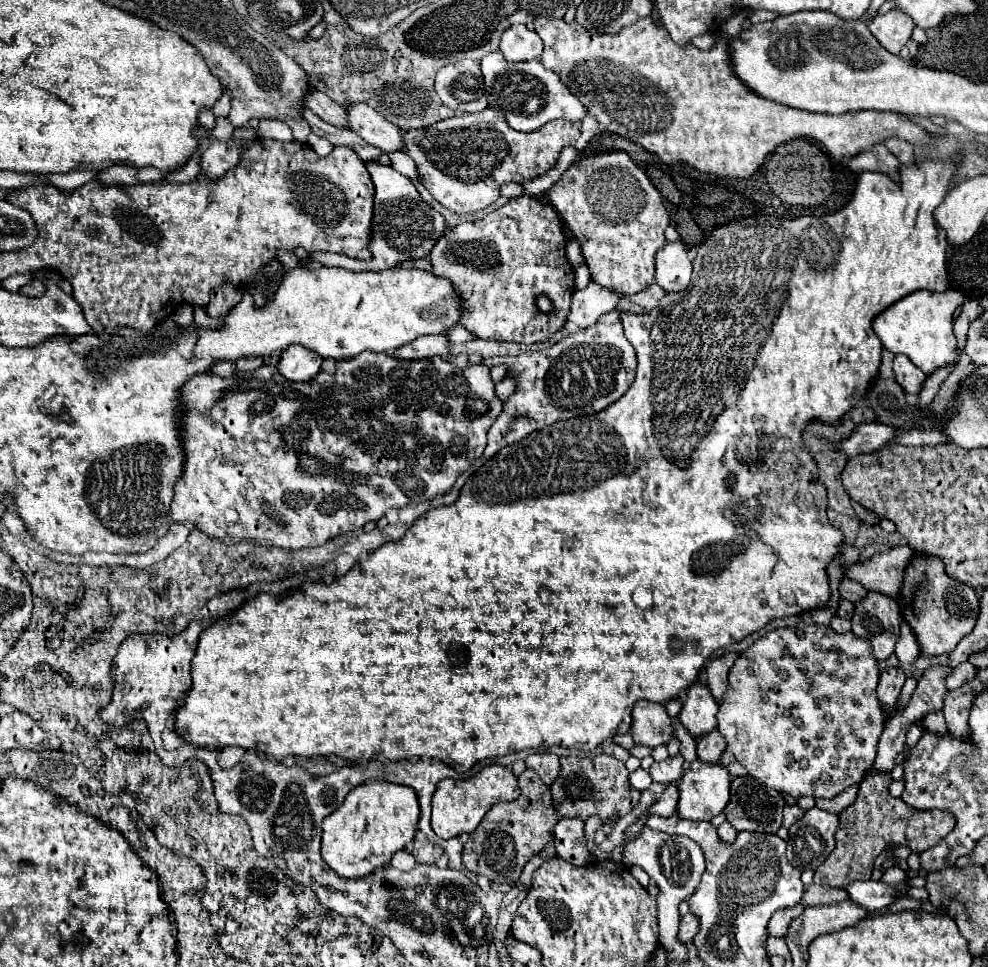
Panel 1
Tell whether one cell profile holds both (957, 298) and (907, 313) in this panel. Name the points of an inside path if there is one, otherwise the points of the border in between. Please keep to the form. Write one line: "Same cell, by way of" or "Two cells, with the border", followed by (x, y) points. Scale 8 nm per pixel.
Same cell, by way of (935, 308), (926, 305)

